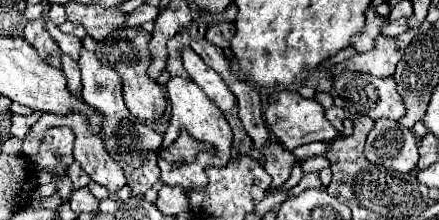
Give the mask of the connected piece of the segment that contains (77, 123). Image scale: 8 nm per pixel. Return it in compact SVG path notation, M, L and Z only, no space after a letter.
M41 114L41 116L39 116L39 120L37 120L37 124L33 126L31 134L23 140L23 154L25 154L25 156L33 156L33 154L39 150L39 140L43 138L45 130L47 130L47 128L51 128L51 126L67 126L67 128L71 128L71 130L75 132L75 160L77 160L77 162L81 164L81 168L91 176L91 180L93 180L93 182L97 182L97 184L105 186L111 194L125 186L123 168L121 168L121 166L119 166L119 164L117 164L117 162L107 154L107 150L105 150L105 146L103 146L103 140L101 140L97 134L93 134L93 132L91 132L91 128L87 126L87 120L85 120L83 116L79 116L79 114L69 114L69 116L51 116L51 114Z

